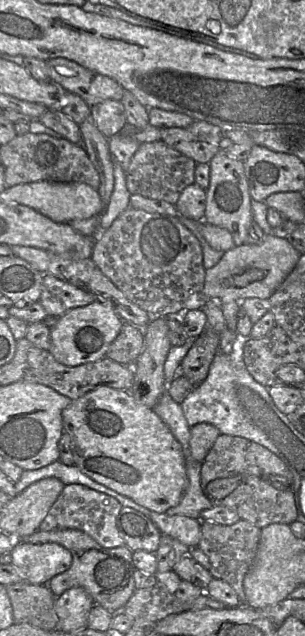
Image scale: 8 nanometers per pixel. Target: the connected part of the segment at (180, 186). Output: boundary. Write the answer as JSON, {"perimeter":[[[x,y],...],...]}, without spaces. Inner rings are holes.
{"perimeter":[[[163,141],[142,143],[126,171],[127,189],[131,194],[138,194],[154,200],[164,200],[175,205],[182,191],[195,183],[196,164],[193,159]]]}

